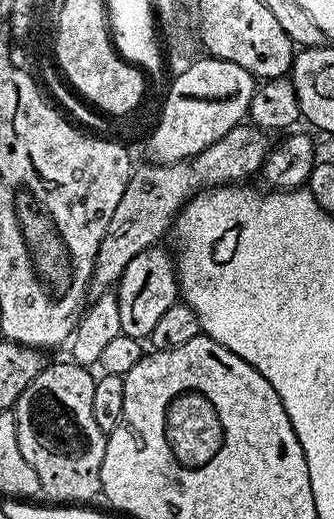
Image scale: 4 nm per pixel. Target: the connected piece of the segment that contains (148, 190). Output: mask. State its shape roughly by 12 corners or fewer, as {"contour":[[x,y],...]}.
{"contour":[[235,126],[187,162],[137,165],[98,246],[109,293],[205,188],[241,183],[274,149]]}

